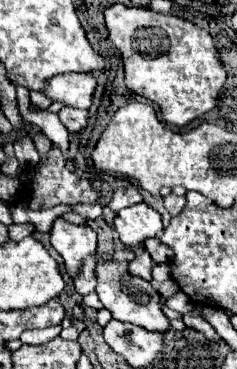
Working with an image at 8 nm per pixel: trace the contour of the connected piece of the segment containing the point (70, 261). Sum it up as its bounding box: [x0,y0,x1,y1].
[50,216,96,278]

